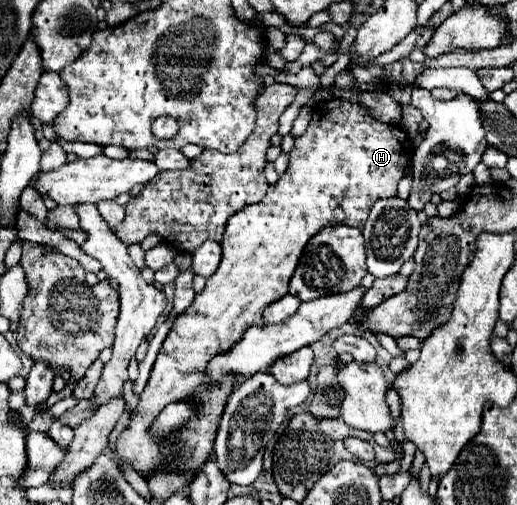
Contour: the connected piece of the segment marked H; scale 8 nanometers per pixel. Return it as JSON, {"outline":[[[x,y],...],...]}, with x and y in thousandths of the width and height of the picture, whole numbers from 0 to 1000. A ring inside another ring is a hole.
{"outline":[[[636,196],[605,212],[605,236],[594,259],[578,275],[571,275],[571,291],[559,303],[555,339],[540,350],[532,366],[520,370],[505,402],[466,414],[439,438],[435,465],[427,477],[431,513],[424,533],[400,552],[397,572],[377,584],[369,608],[362,608],[362,616],[346,632],[338,632],[323,671],[315,675],[304,715],[292,731],[284,766],[269,786],[269,802],[257,814],[242,853],[215,885],[215,905],[222,905],[226,925],[238,929],[238,921],[250,917],[273,945],[288,945],[292,937],[319,925],[338,925],[346,937],[385,933],[385,925],[393,925],[393,917],[412,897],[412,873],[431,822],[431,806],[439,802],[439,790],[458,758],[451,743],[439,743],[439,750],[431,754],[408,750],[400,743],[404,715],[424,699],[439,699],[470,667],[478,648],[513,644],[509,608],[555,584],[559,552],[578,521],[578,509],[594,477],[617,453],[636,446],[656,446],[656,442],[702,453],[702,442],[725,394],[764,390],[768,362],[783,347],[795,323],[795,311],[799,311],[799,287],[787,263],[768,248],[741,248],[737,240],[725,240],[698,208],[675,204],[667,196]],[[338,794],[369,794],[377,802],[377,834],[362,834],[358,846],[346,846],[335,861],[327,861],[315,873],[300,869],[288,857],[300,826],[315,814],[319,802]]]}

